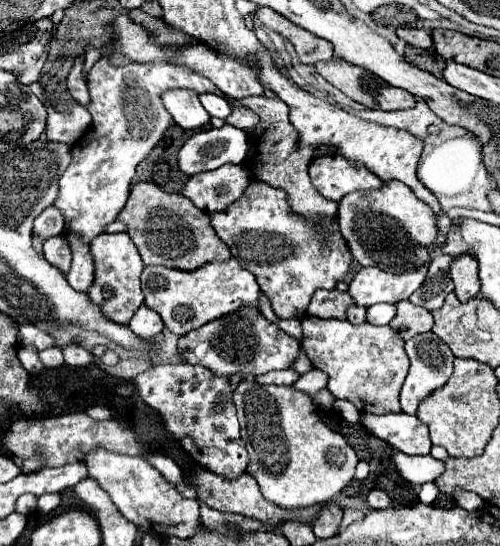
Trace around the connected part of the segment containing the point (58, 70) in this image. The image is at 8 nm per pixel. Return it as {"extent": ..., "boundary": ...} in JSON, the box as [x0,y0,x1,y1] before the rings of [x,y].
{"extent":[39,52,91,144],"boundary":[[[51,52],[47,64],[45,64],[45,70],[39,78],[39,84],[41,84],[41,90],[43,90],[43,104],[47,108],[47,140],[53,140],[53,142],[65,142],[65,144],[75,144],[81,134],[85,134],[85,130],[89,128],[91,124],[91,114],[87,112],[85,106],[77,104],[67,86],[65,86],[65,80],[67,80],[67,74],[63,72],[69,72],[71,64],[63,64],[55,52]]]}

